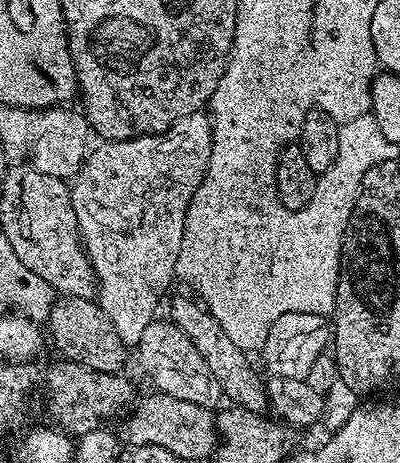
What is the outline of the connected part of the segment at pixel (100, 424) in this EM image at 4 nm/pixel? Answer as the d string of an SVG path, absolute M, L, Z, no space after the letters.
M58 361L55 367L48 368L42 383L54 394L50 407L58 414L57 426L67 435L79 437L105 428L109 419L116 418L125 407L133 408L136 403L134 387L124 376L122 373L100 373L69 361Z

